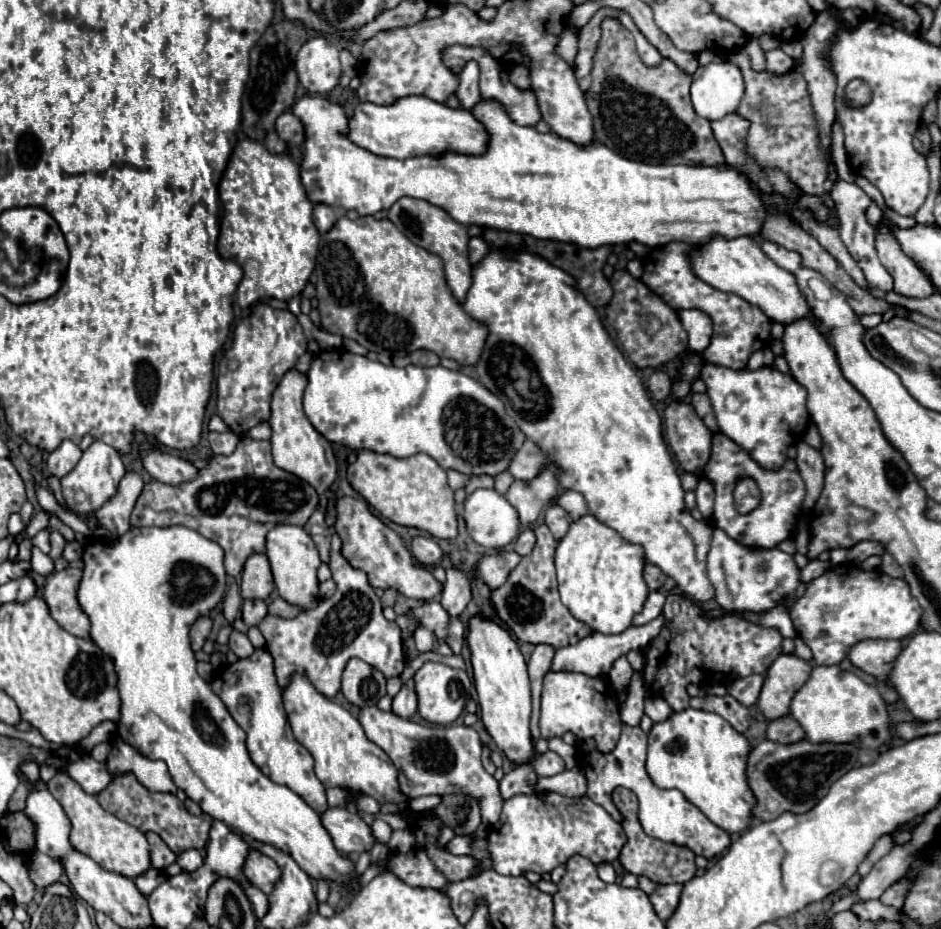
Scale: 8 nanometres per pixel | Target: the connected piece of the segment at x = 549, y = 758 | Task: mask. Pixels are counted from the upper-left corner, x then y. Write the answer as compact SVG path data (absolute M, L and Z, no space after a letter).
M546 751L534 759L534 769L540 777L552 777L552 775L564 771L564 761L558 753Z

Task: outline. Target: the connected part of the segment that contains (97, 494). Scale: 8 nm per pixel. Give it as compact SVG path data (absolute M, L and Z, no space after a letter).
M94 441L82 455L82 459L78 461L78 465L66 475L62 477L62 495L64 495L64 507L72 513L94 513L96 509L100 509L110 497L114 497L114 493L118 491L118 483L124 477L126 469L122 465L120 455L116 453L114 447L106 445L104 441Z

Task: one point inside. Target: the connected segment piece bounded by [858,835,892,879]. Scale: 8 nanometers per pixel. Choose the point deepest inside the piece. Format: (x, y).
(884, 844)

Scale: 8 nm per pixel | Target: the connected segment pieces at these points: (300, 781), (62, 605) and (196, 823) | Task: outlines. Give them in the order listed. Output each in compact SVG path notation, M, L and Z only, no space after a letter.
M266 647L254 649L250 657L236 661L220 677L216 677L212 681L212 689L224 701L234 721L246 731L246 745L254 765L274 783L286 785L300 795L316 813L324 813L328 809L326 787L314 775L312 755L294 739L290 731L288 717L282 707L282 689L274 677L274 659L270 657L270 651Z
M68 567L48 577L42 587L44 601L50 605L52 617L68 633L90 639L90 619L78 605L78 581L82 579L80 567Z
M124 773L124 775L116 775L110 785L96 795L98 803L112 815L116 815L118 819L130 823L132 827L136 827L138 831L146 833L146 831L154 831L158 833L164 843L176 853L180 855L182 851L188 849L204 849L206 841L208 841L208 831L212 825L212 817L202 813L202 815L190 815L184 807L184 803L172 795L172 793L152 793L148 789L144 789L136 777L132 773Z

